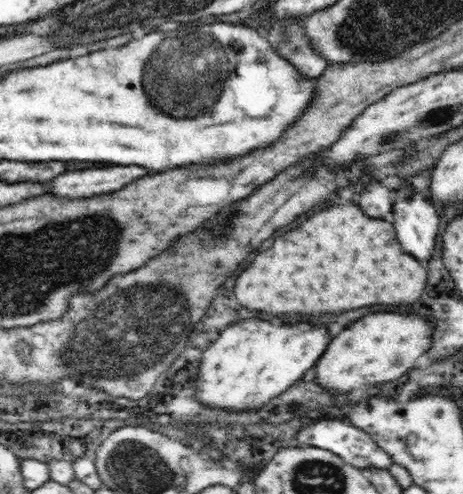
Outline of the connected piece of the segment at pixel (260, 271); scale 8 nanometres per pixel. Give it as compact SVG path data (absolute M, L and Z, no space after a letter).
M338 205L338 207L330 207L322 213L316 213L314 217L310 217L306 223L302 223L298 229L290 231L290 233L284 233L282 237L278 237L274 241L274 245L266 251L262 251L254 261L252 265L242 271L236 279L236 287L234 287L234 293L240 301L242 307L248 307L252 311L262 311L262 313L274 313L274 315L326 315L326 313L344 313L344 311L354 311L354 309L360 309L360 307L366 307L366 305L412 305L414 301L420 299L424 287L426 287L426 269L414 259L410 257L408 253L404 253L400 249L400 243L396 241L396 233L394 233L394 227L382 219L370 219L366 217L356 205Z

